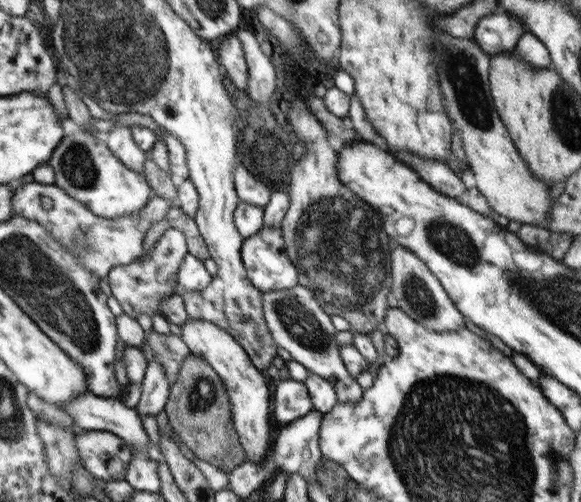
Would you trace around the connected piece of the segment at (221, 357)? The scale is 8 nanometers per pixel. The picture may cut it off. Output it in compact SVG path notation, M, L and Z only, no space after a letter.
M190 318L185 324L181 324L181 328L182 341L187 345L189 351L195 357L208 362L223 381L230 400L234 429L244 448L246 460L249 462L264 462L277 429L269 413L269 407L271 406L269 396L271 394L265 376L252 365L249 356L233 338L233 335L227 334L212 322Z

